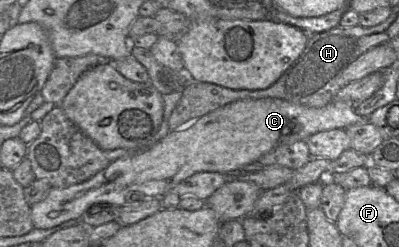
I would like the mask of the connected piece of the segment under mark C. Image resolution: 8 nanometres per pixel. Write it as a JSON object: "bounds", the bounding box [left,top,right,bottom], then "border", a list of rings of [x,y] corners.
{"bounds":[31,98,370,229],"border":[[[279,98],[244,99],[222,106],[190,124],[170,131],[169,134],[151,147],[132,152],[119,158],[94,175],[92,178],[64,188],[52,187],[43,201],[31,206],[31,219],[34,228],[49,229],[70,220],[80,220],[91,206],[112,204],[122,207],[129,201],[142,198],[162,198],[176,185],[199,172],[218,172],[228,174],[240,167],[255,163],[261,156],[278,145],[306,141],[310,136],[326,130],[346,129],[354,124],[370,124],[368,117],[355,113],[355,104],[334,99],[321,108],[307,107]]]}

